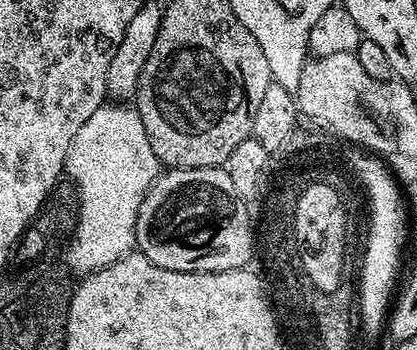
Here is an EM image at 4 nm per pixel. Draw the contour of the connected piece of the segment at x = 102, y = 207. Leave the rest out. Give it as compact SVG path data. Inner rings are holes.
M119 104L115 111L98 111L76 140L69 156L69 169L65 171L72 185L81 183L82 190L81 211L75 214L81 229L74 243L73 266L77 270L91 270L94 266L103 269L134 253L139 204L143 204L143 196L147 196L157 178L159 163L155 152L151 152L151 140L147 140L139 112L129 104Z

